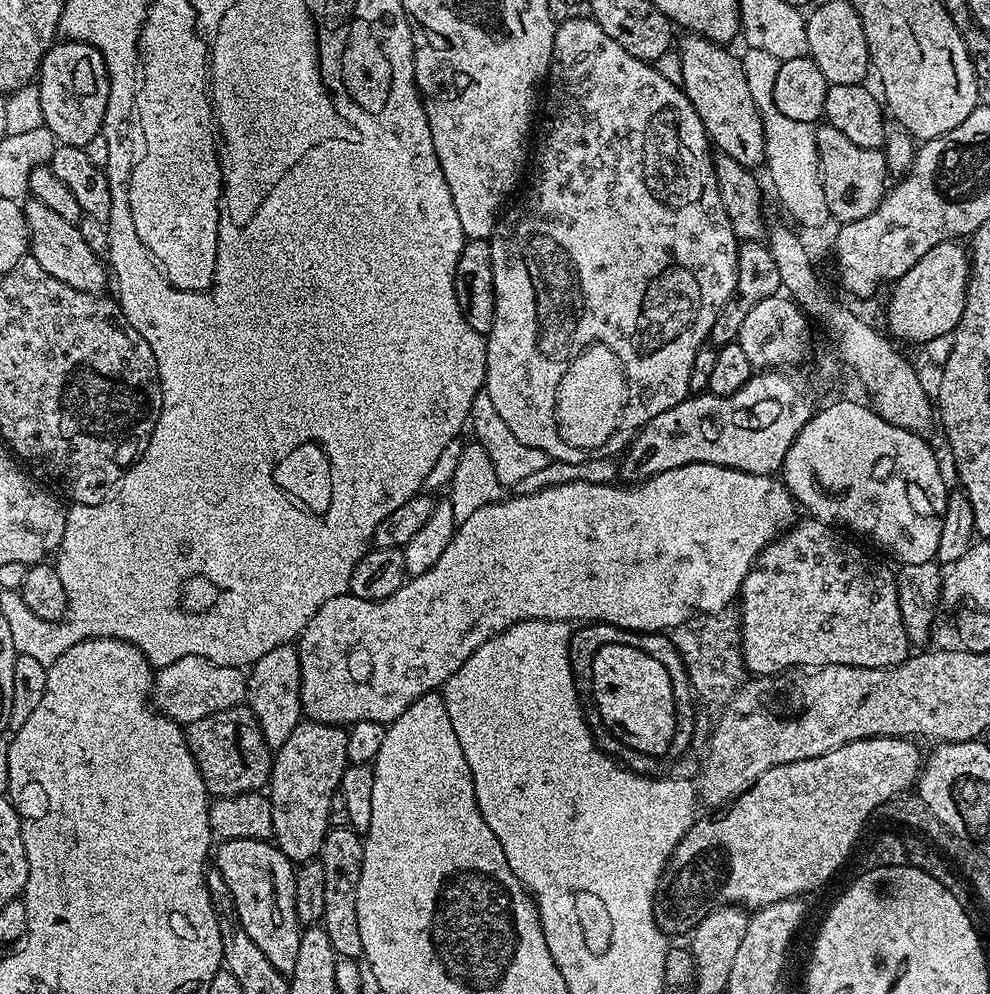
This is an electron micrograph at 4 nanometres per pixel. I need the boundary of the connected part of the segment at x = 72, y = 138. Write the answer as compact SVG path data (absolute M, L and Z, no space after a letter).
M69 39L53 43L40 64L38 91L43 127L49 128L59 143L88 148L91 140L101 135L110 98L110 82L106 62L94 46Z

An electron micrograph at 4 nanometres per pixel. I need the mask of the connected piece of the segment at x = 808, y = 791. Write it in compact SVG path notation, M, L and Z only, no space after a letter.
M871 736L868 740L855 740L846 746L838 746L818 758L774 766L766 770L766 774L762 774L762 778L758 778L754 786L750 786L750 790L746 790L737 800L727 805L723 809L724 816L716 816L713 820L697 819L678 842L675 852L672 853L672 859L668 861L668 867L660 875L660 887L656 890L656 899L652 901L652 913L656 919L656 926L664 931L665 936L675 938L683 932L684 935L691 933L692 929L698 926L698 922L702 922L702 918L706 918L706 914L710 914L716 908L739 906L745 910L755 910L770 906L774 902L807 897L807 892L822 887L843 866L844 859L851 854L852 847L856 844L856 835L863 830L864 823L872 816L872 811L875 808L877 811L886 801L907 793L911 789L908 787L911 784L913 787L919 781L922 752L920 756L919 750L912 744L915 743L911 739L899 736Z

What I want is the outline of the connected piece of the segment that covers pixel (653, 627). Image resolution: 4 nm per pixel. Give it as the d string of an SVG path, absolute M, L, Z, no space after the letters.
M687 464L674 470L659 472L649 480L624 486L628 488L618 487L615 483L594 485L586 481L574 481L566 485L550 486L528 496L512 494L508 501L505 499L503 502L482 506L466 521L460 522L455 534L450 538L450 546L442 550L442 558L438 558L438 562L434 562L434 566L430 566L426 574L405 579L402 587L390 594L390 598L363 600L351 594L330 598L330 602L326 602L312 615L298 637L300 702L303 715L320 724L337 726L351 726L360 720L373 720L385 726L390 725L415 700L421 699L425 694L435 693L432 692L435 688L436 691L443 689L444 683L464 665L466 658L470 658L474 650L478 650L478 646L482 646L482 642L523 620L604 621L630 631L663 633L678 627L683 620L705 612L721 612L739 597L742 582L760 551L771 540L775 540L781 530L791 528L798 516L798 505L788 493L783 479L750 474L726 466Z

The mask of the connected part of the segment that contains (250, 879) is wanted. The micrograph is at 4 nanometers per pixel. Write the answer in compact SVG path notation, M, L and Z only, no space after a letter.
M238 838L237 840L225 840L219 846L221 848L217 847L214 852L214 868L215 871L222 874L226 886L230 886L230 898L236 907L242 930L246 930L246 934L250 934L250 939L257 944L258 950L262 950L262 954L266 954L270 966L274 966L274 970L290 974L294 970L294 961L298 958L298 942L302 931L302 925L295 916L297 869L294 867L293 861L287 860L275 843L266 840Z

